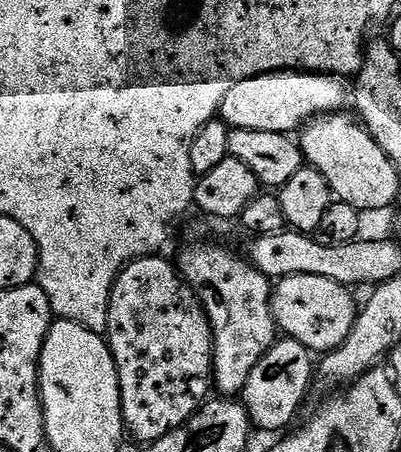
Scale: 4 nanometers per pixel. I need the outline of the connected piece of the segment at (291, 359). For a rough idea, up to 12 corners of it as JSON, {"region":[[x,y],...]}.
{"region":[[287,336],[258,360],[242,401],[257,431],[287,431],[314,382]]}

